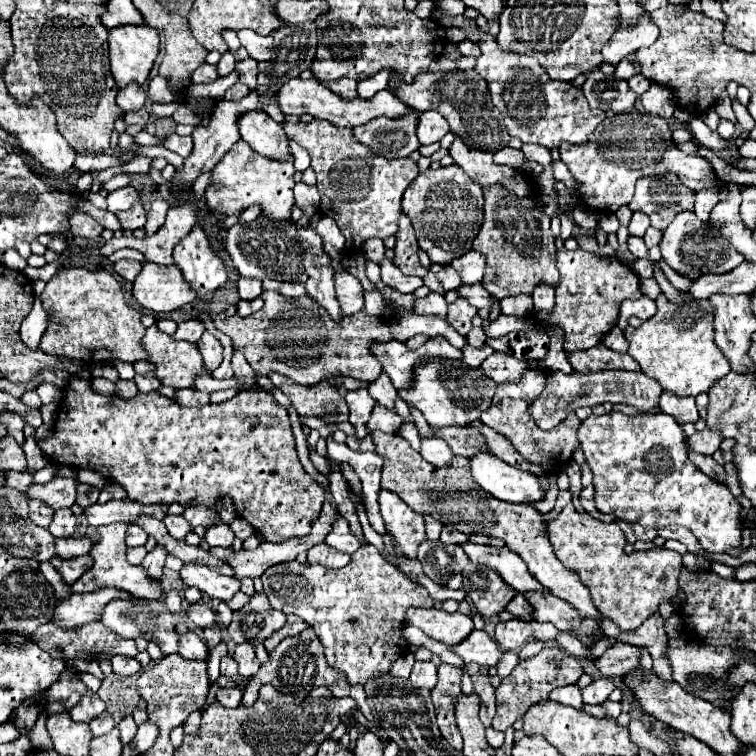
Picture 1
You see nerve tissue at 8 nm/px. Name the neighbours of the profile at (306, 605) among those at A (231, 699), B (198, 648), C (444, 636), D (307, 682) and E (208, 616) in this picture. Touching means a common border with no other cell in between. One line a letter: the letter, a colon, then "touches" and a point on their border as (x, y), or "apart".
A: apart
B: apart
C: touches (415, 607)
D: touches (329, 664)
E: apart

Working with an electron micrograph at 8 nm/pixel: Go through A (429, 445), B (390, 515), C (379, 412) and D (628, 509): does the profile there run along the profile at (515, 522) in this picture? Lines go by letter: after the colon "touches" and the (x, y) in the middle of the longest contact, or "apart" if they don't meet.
A: touches (433, 464)
B: touches (402, 500)
C: touches (384, 432)
D: apart

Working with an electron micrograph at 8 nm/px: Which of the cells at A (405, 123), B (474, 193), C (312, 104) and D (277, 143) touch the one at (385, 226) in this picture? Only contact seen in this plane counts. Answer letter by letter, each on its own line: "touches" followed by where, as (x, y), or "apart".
A: touches (371, 150)
B: touches (405, 190)
C: touches (332, 123)
D: touches (285, 132)

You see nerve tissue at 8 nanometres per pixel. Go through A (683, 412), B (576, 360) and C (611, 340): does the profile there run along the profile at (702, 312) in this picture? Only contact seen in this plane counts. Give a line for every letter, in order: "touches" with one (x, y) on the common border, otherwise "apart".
A: touches (679, 396)
B: touches (634, 359)
C: touches (626, 340)

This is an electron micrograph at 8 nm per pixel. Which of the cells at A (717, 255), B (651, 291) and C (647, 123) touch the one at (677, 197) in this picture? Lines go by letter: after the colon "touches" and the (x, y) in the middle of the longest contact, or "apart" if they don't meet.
A: touches (675, 216)
B: apart
C: touches (637, 180)

